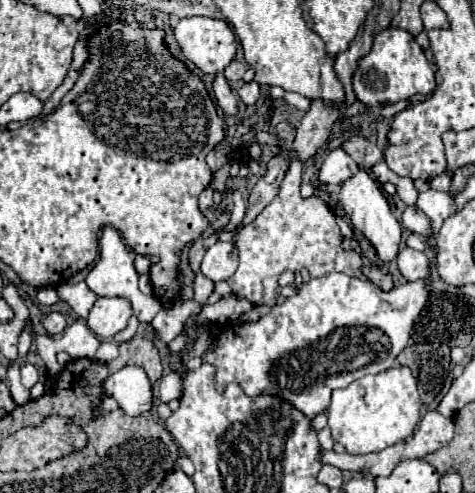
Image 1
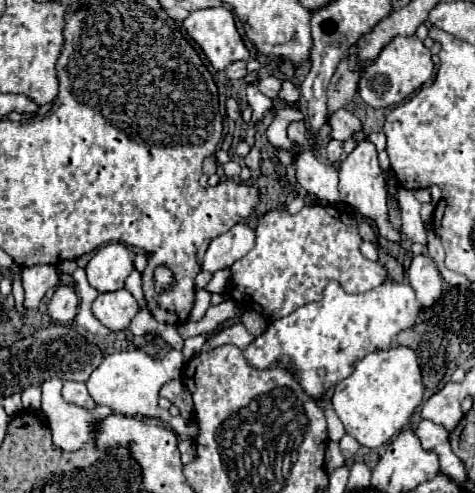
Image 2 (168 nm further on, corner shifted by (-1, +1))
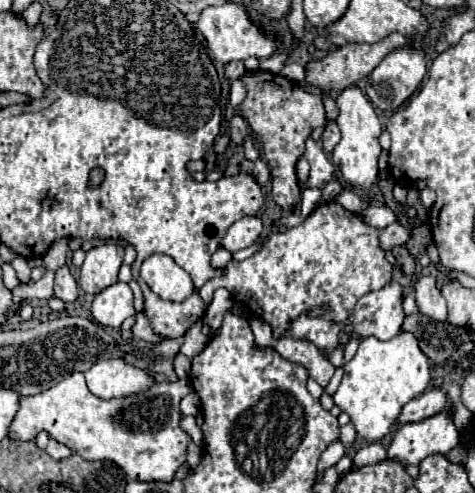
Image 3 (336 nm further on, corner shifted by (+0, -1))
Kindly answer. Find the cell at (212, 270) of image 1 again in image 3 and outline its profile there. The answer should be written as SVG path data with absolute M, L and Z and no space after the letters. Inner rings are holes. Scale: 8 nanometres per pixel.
M248 216L248 218L242 218L238 222L234 222L228 232L224 234L220 246L228 252L238 252L242 248L248 248L252 246L262 234L262 222L260 218L256 216Z

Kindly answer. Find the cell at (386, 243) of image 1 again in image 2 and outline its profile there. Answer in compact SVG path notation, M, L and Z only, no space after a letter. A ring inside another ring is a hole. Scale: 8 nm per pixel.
M363 130L355 132L353 140L355 140L355 148L343 160L343 164L339 168L339 192L341 192L341 198L343 198L343 202L357 208L363 216L371 218L377 224L381 236L385 236L385 238L389 238L393 242L399 242L400 234L398 230L391 226L391 222L387 218L387 186L385 186L385 172L381 170L379 160L377 160L377 148L375 148L373 142L369 142L367 132L363 132Z

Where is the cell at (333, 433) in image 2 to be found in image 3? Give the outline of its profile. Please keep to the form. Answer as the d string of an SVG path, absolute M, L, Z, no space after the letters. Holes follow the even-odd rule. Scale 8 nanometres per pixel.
M280 338L280 340L268 340L270 346L274 346L274 350L290 360L290 362L296 362L300 366L304 366L310 374L310 378L314 378L322 388L324 388L324 394L320 396L320 404L324 410L332 410L334 402L332 402L332 396L326 392L326 384L330 382L330 378L334 376L334 366L328 362L326 356L322 356L318 352L318 348L310 342L304 342L304 340L294 340L294 338Z

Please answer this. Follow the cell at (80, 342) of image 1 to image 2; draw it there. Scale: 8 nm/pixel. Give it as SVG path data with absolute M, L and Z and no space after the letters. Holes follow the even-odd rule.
M59 378L45 380L43 390L43 410L49 416L49 430L53 436L53 444L63 452L75 452L85 442L91 440L97 422L111 414L113 410L107 406L97 406L93 410L79 408L75 404L67 404L61 398L63 382Z

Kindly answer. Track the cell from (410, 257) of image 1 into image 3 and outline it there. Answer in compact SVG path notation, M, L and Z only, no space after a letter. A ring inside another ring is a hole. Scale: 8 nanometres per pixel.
M420 274L414 284L414 290L416 290L416 304L420 312L436 322L444 322L446 320L446 300L442 298L436 286L436 278L428 274Z

